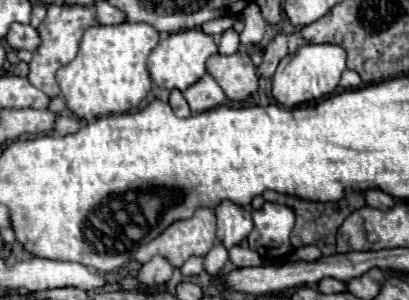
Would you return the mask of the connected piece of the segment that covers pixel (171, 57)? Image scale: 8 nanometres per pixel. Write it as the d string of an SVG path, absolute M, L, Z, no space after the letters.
M193 28L193 30L175 32L175 34L169 34L167 38L161 38L159 44L151 50L149 60L147 60L147 70L151 74L151 80L159 88L167 88L167 90L177 88L177 90L183 92L207 72L205 70L205 60L209 56L213 56L215 52L217 52L217 44L203 30Z

